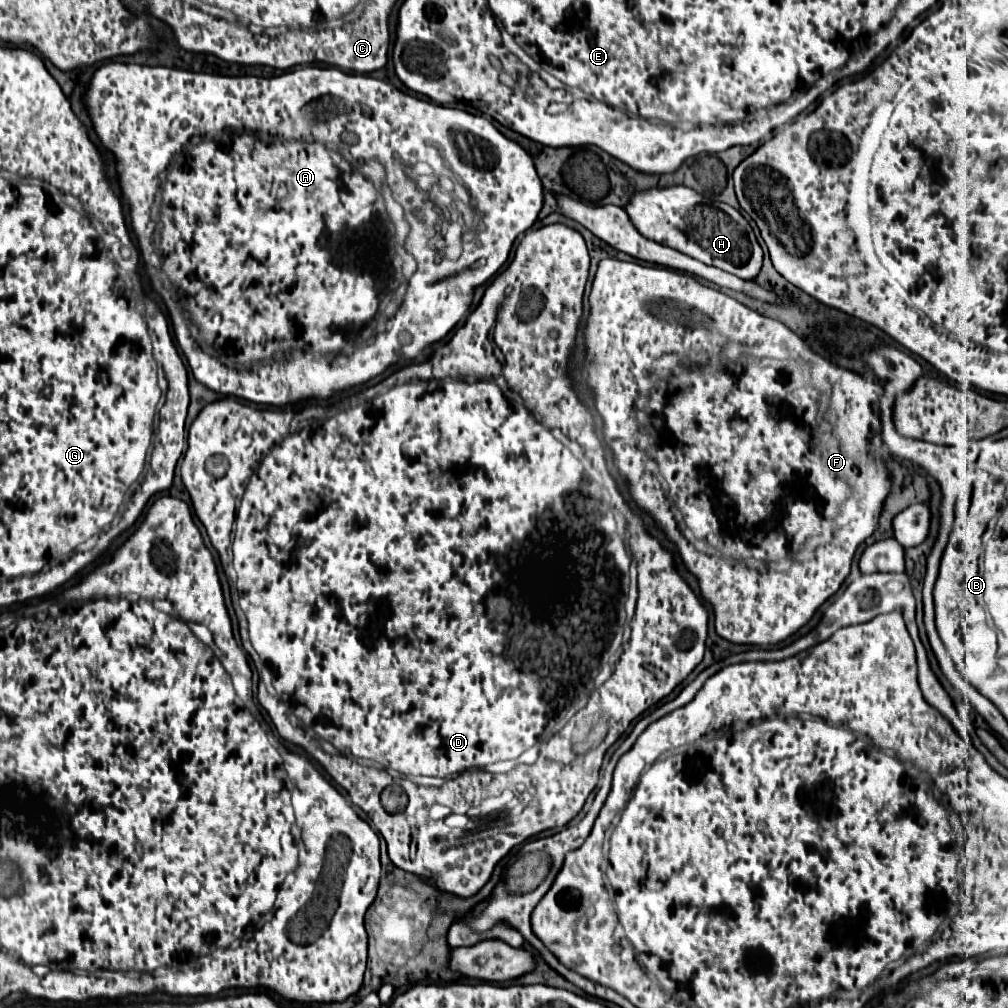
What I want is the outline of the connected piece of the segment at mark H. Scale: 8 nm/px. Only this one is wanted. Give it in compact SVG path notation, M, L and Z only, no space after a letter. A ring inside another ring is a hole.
M685 185L637 191L625 205L629 219L641 235L661 245L669 245L705 265L719 267L741 279L753 279L763 263L763 251L753 237L751 225L733 207L713 207L705 195Z

